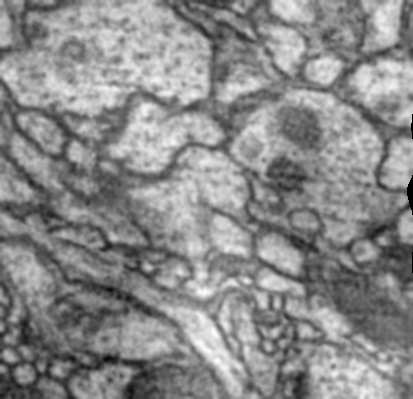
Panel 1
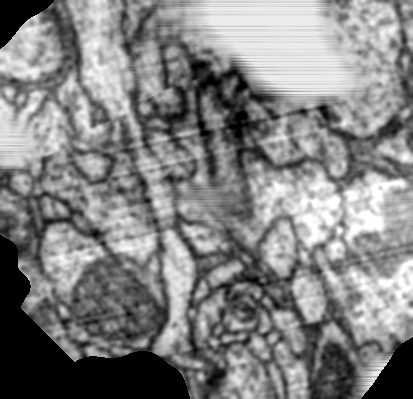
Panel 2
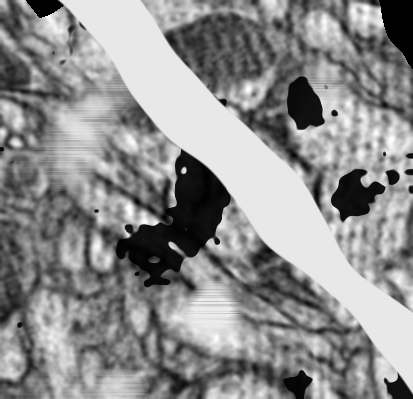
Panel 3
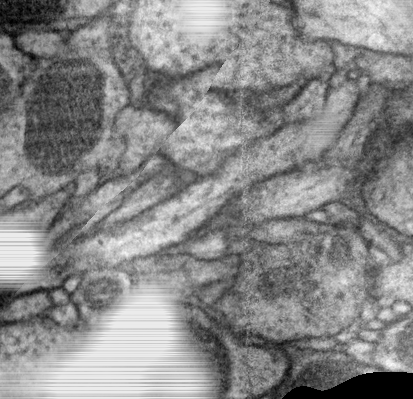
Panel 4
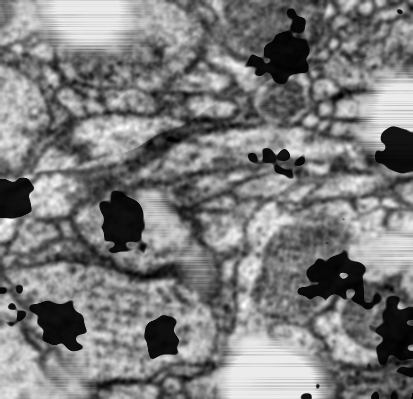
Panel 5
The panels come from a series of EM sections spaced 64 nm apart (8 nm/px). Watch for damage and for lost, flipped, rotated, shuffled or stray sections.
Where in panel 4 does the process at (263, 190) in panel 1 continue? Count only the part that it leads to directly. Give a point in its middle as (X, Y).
(84, 182)

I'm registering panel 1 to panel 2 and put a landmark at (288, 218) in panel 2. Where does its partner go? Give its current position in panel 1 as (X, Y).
(207, 207)

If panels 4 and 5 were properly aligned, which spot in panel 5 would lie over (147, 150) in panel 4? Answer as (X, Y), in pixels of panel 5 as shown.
(229, 214)

